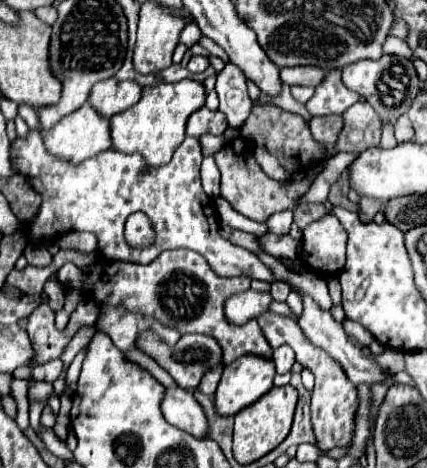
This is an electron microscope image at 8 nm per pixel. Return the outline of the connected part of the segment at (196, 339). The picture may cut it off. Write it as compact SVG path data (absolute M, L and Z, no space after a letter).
M144 330L138 334L136 338L136 346L138 350L142 350L146 356L150 356L152 360L156 360L172 378L174 382L184 388L184 390L194 390L202 378L202 374L210 368L210 366L218 366L222 364L222 350L218 346L218 342L210 336L202 336L202 334L186 334L182 336L174 346L168 346L154 330Z

